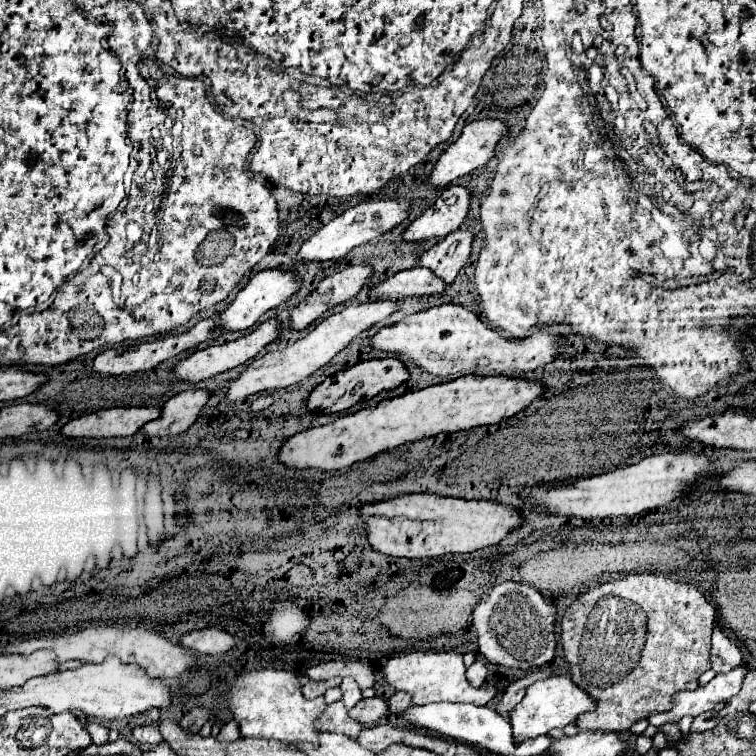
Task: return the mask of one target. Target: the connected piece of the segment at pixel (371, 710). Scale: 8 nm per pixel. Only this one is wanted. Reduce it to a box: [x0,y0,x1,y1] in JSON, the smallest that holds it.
[349,696,387,726]

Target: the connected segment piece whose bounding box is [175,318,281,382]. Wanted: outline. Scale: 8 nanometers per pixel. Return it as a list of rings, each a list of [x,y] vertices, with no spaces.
[[[273,318],[273,320],[267,320],[263,324],[259,324],[251,334],[245,334],[233,342],[227,342],[227,344],[217,344],[217,346],[209,346],[209,348],[203,348],[203,350],[197,350],[193,352],[187,360],[183,362],[177,362],[175,364],[175,378],[177,380],[187,380],[187,382],[199,382],[199,380],[207,380],[215,374],[221,374],[221,372],[227,372],[231,368],[237,368],[249,360],[253,360],[267,344],[275,342],[281,338],[281,330],[279,330],[279,322]]]

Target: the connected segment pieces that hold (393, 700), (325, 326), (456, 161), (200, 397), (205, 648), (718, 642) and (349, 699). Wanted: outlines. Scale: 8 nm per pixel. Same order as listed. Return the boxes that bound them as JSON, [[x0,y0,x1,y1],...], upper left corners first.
[[389,692,411,714],[225,300,399,402],[429,120,509,186],[143,390,209,436],[181,628,235,654],[709,628,743,672],[341,678,363,710]]

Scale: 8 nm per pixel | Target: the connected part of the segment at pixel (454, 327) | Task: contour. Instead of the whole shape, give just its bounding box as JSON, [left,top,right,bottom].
[373,304,563,376]

